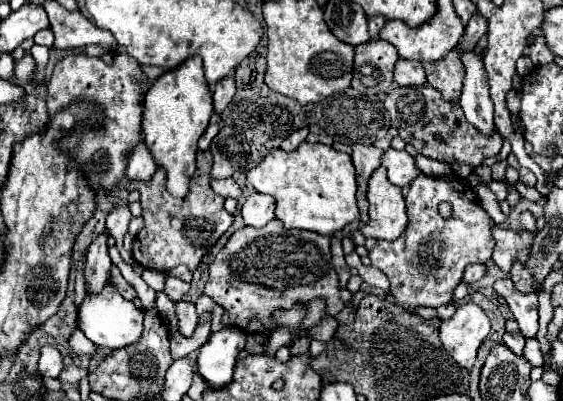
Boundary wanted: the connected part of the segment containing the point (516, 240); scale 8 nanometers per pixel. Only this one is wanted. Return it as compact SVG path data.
M540 217L536 220L537 229L534 232L524 233L524 230L514 231L513 229L501 229L495 225L492 229L495 237L495 249L493 249L493 261L495 265L503 271L509 273L515 261L521 261L523 265L529 261L533 237L540 232L546 224L545 218Z

